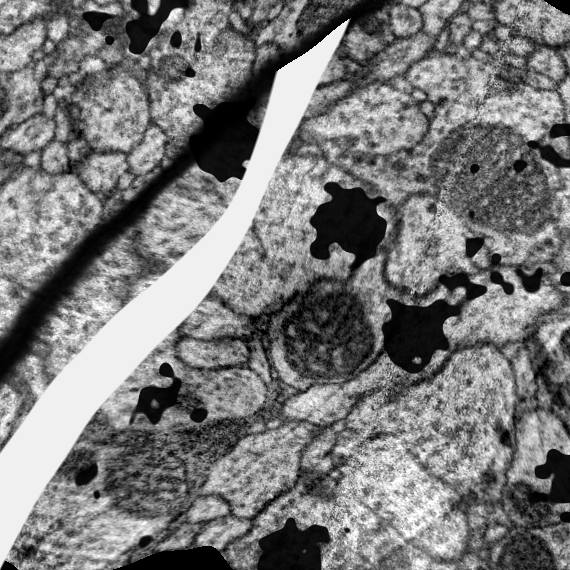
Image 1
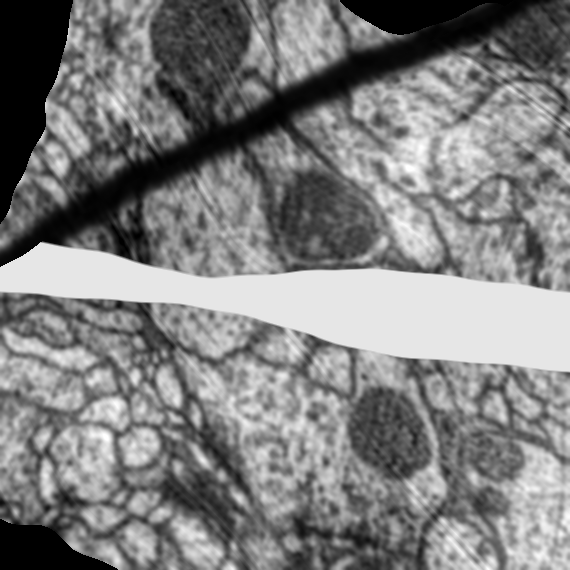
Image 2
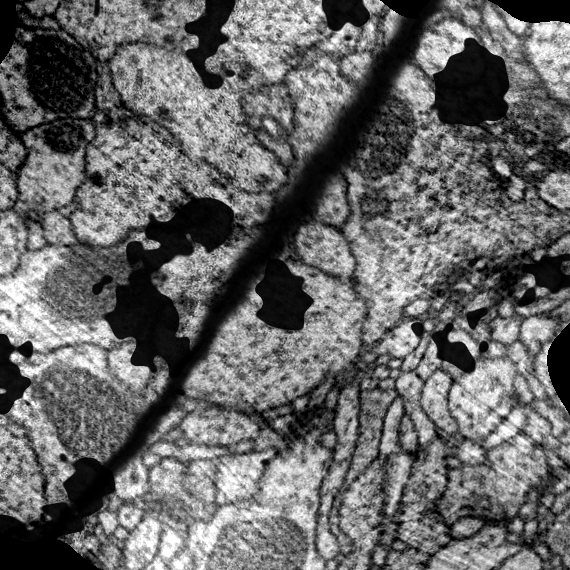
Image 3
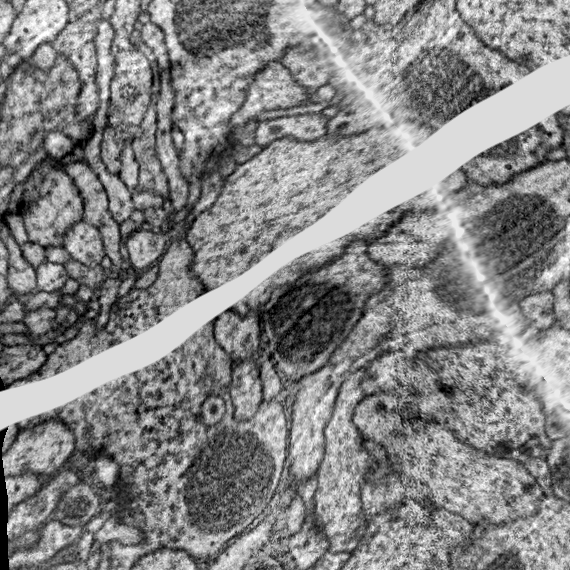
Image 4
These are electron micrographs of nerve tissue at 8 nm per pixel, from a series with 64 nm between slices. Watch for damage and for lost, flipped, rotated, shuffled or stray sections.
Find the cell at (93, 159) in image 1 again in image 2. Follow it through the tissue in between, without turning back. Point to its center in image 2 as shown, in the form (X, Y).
(139, 447)

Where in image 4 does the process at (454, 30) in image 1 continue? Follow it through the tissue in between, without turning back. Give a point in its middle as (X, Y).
(351, 2)

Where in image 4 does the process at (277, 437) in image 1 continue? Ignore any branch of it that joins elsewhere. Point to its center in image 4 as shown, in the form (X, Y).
(336, 509)

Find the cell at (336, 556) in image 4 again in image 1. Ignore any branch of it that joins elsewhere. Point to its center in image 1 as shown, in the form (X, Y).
(218, 532)

